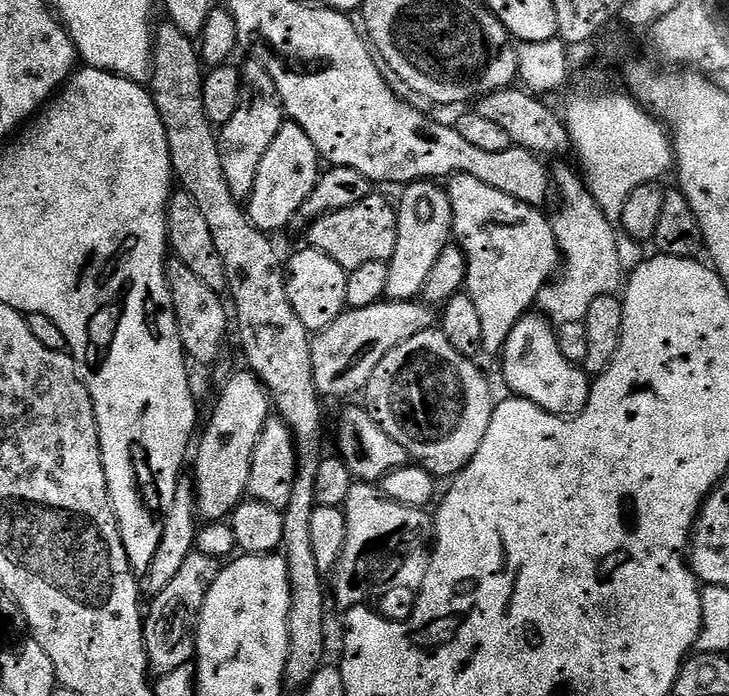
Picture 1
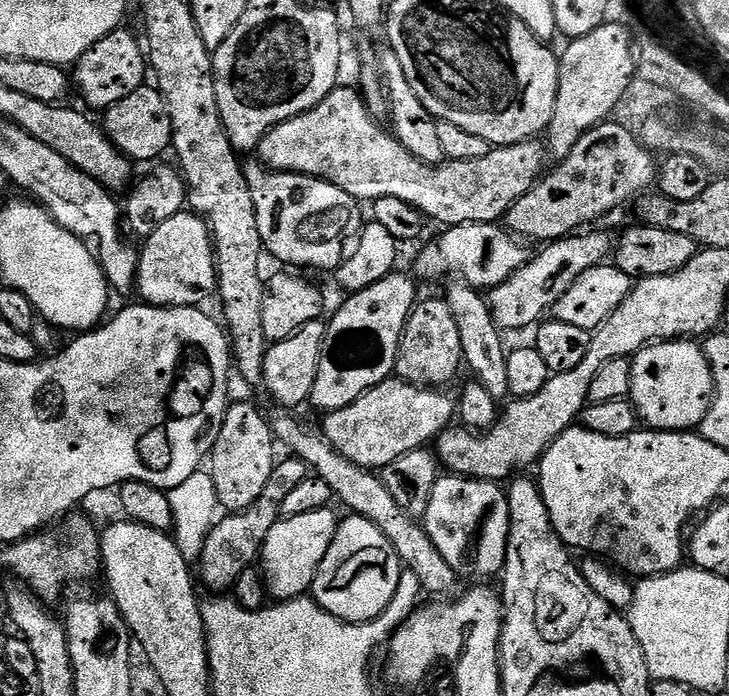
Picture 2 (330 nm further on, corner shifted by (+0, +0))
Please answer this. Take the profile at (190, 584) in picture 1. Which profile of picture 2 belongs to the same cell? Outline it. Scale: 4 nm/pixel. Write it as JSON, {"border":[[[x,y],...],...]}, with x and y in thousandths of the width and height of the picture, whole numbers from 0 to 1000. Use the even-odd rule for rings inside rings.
{"border":[[[405,658],[385,659],[377,675],[370,681],[370,693],[348,727],[343,727],[331,736],[307,739],[292,751],[285,763],[285,772],[280,776],[277,796],[272,806],[272,833],[276,841],[287,845],[287,852],[307,853],[311,848],[322,846],[326,836],[326,825],[332,819],[347,815],[353,809],[354,800],[370,761],[376,761],[379,751],[387,746],[384,740],[384,723],[398,704],[412,697],[425,681],[422,668]]]}

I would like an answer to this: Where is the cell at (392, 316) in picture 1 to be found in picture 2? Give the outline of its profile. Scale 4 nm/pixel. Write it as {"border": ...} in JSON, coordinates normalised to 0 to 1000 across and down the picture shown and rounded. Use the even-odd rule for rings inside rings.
{"border":[[[802,332],[798,336],[783,336],[767,345],[748,349],[741,368],[731,366],[723,379],[717,379],[694,405],[689,405],[682,414],[668,421],[669,443],[675,447],[675,455],[682,471],[724,471],[739,467],[756,450],[757,443],[793,405],[804,388],[830,378],[841,366],[842,345],[829,333]]]}

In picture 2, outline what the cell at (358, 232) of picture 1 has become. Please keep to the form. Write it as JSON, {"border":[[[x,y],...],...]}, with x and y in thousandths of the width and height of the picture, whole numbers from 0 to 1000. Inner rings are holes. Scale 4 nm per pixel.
{"border":[[[343,233],[335,236],[335,254],[343,267],[343,279],[348,284],[348,302],[354,313],[354,336],[357,338],[357,348],[364,364],[368,362],[379,374],[385,374],[385,381],[401,382],[395,379],[407,379],[412,385],[450,385],[450,388],[460,388],[469,375],[472,375],[475,364],[479,361],[480,352],[487,346],[494,336],[494,329],[499,326],[501,312],[494,312],[495,295],[484,282],[475,279],[475,273],[469,273],[464,267],[458,267],[451,259],[438,259],[435,253],[414,253],[410,247],[374,247],[362,240],[355,233]]]}

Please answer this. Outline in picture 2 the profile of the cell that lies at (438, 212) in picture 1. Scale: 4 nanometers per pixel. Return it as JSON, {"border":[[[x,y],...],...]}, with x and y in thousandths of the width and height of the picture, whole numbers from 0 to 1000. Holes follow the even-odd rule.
{"border":[[[545,388],[513,411],[481,421],[477,431],[449,461],[436,520],[436,543],[425,570],[427,585],[444,586],[446,593],[480,583],[502,560],[519,555],[539,539],[549,487],[560,453],[573,435],[572,404]]]}

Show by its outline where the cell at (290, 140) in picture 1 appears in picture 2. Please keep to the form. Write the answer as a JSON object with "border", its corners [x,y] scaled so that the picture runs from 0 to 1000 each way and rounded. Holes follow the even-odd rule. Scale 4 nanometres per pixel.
{"border":[[[254,302],[239,307],[239,313],[222,319],[211,336],[206,336],[198,346],[198,358],[191,358],[192,379],[187,384],[187,420],[191,430],[211,443],[267,443],[278,438],[278,431],[292,430],[299,414],[296,394],[296,353],[291,349],[291,335],[285,332],[285,322],[278,310]]]}

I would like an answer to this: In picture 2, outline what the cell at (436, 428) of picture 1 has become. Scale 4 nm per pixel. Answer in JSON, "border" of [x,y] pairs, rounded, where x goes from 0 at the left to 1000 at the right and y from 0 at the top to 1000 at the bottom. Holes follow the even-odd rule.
{"border":[[[578,430],[560,453],[543,510],[542,539],[560,552],[602,559],[624,543],[635,514],[634,486],[628,486],[628,467],[623,464],[623,451],[617,451],[613,430]]]}

